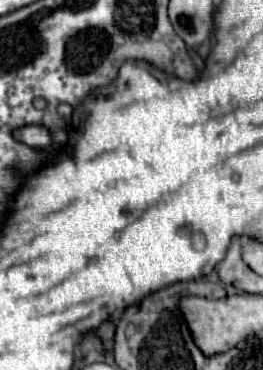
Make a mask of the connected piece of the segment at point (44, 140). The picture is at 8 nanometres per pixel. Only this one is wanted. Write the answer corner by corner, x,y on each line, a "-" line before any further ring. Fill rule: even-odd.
41,126
21,128
21,132
17,132
17,138
25,144
33,144
33,148
45,148
45,144
49,144
49,132
45,132

